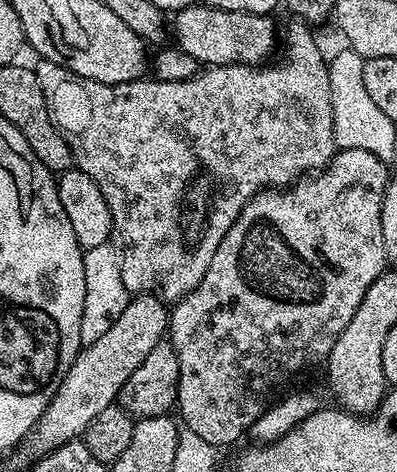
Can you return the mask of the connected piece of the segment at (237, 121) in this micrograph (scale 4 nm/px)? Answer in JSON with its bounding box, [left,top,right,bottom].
[34,19,337,302]

